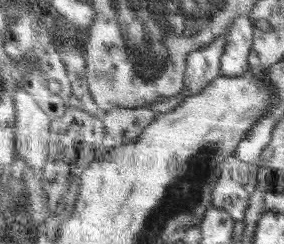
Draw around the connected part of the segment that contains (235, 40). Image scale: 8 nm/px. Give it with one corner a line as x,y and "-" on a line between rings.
247,16
233,20
226,34
226,46
220,57
220,76
237,77
247,73
249,52
252,49
253,24

